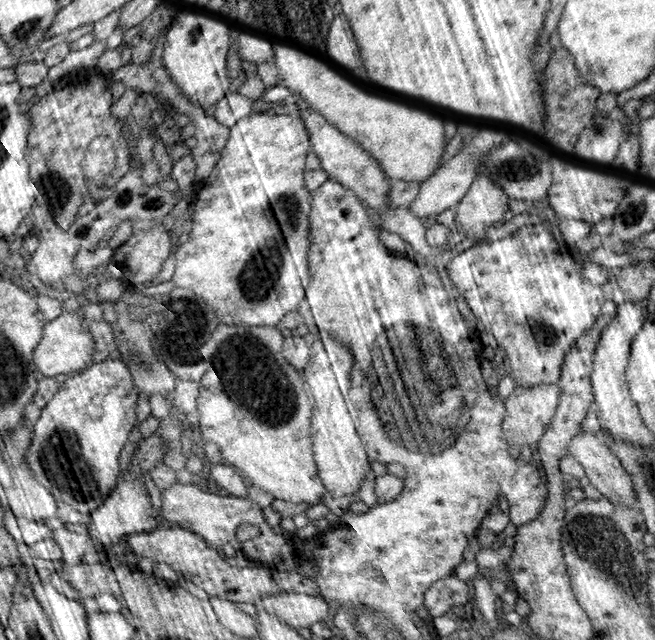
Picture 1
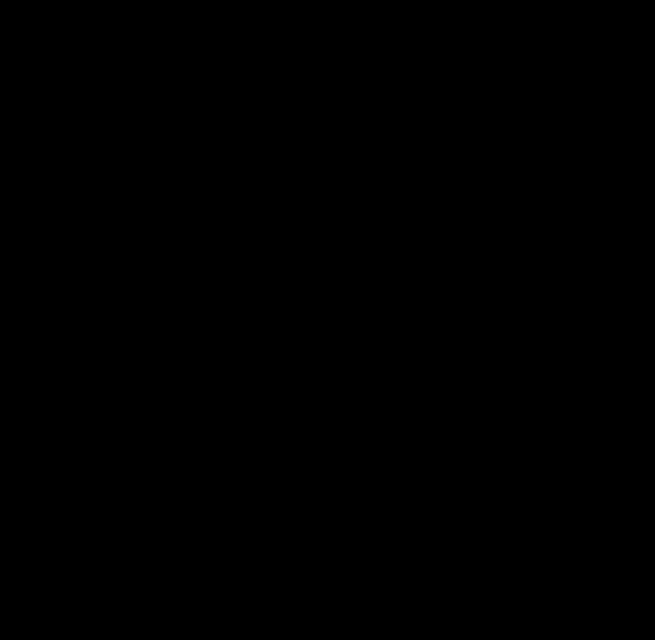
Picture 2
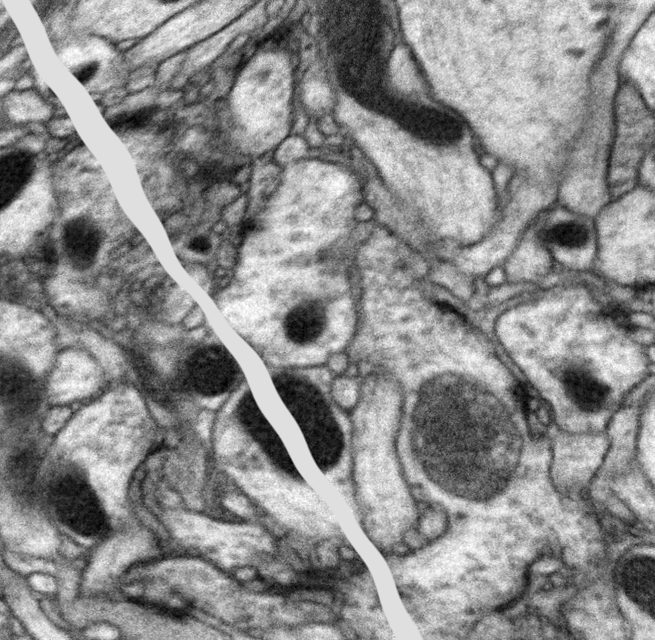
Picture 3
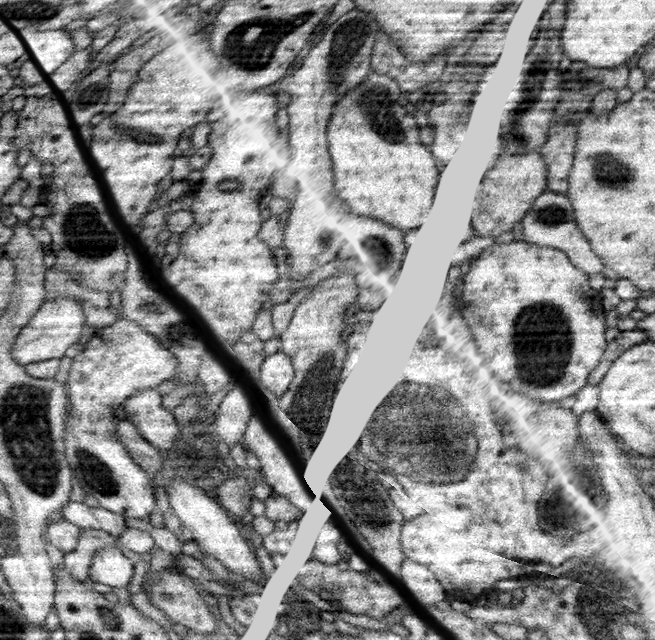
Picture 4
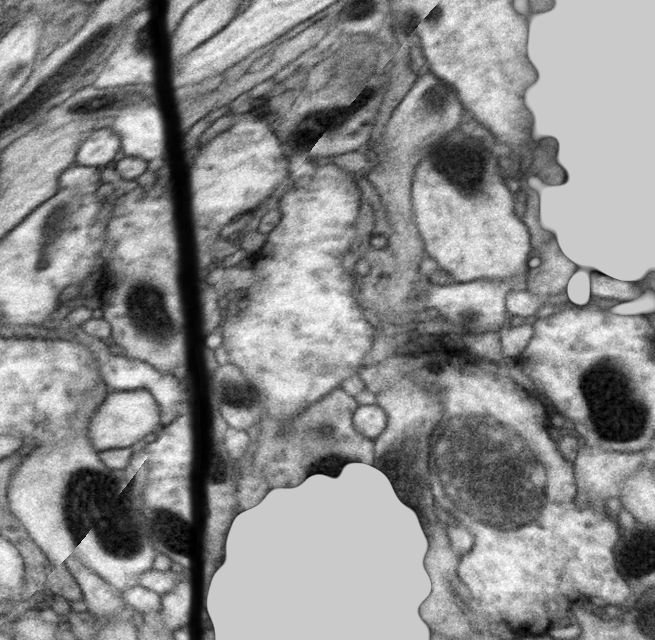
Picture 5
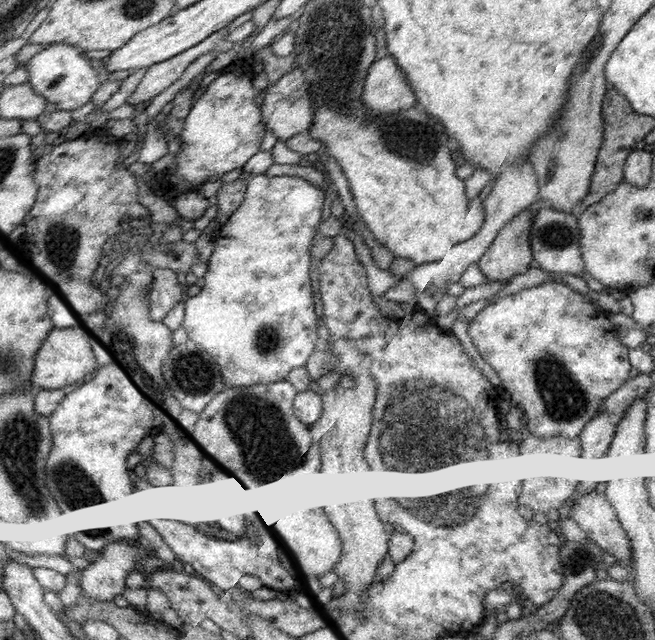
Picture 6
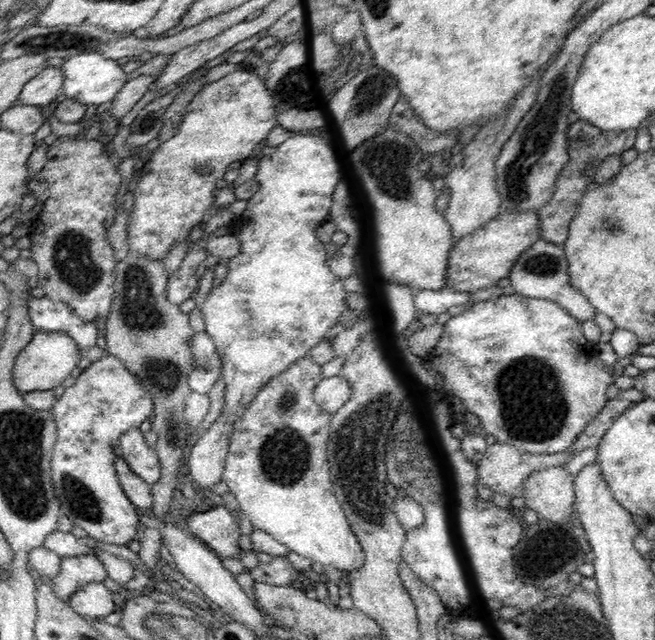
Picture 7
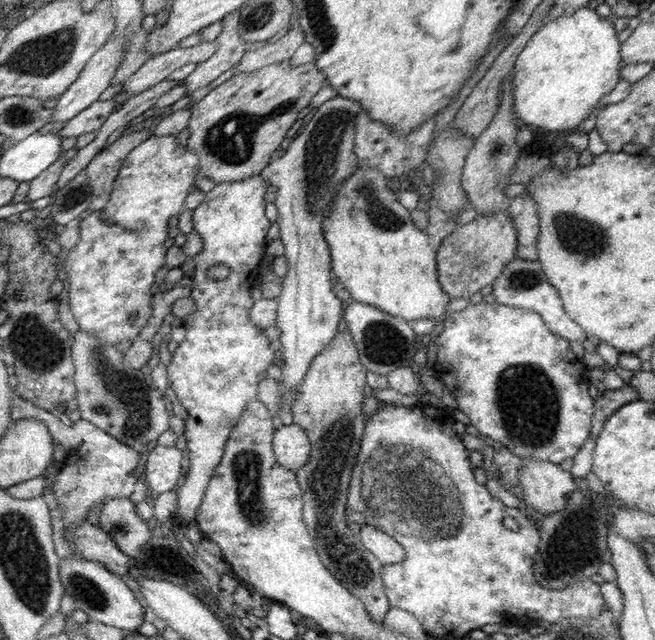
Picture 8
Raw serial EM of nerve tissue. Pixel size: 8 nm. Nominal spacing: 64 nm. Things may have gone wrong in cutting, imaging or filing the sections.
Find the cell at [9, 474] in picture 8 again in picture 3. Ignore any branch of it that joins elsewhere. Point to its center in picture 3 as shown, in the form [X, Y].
[77, 375]

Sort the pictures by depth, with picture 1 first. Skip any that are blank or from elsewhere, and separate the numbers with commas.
1, 3, 6, 5, 7, 4, 8

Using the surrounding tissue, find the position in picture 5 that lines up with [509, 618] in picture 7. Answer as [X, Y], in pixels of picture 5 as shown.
[615, 616]

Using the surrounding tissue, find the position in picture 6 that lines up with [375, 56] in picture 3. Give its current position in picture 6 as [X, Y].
[357, 68]

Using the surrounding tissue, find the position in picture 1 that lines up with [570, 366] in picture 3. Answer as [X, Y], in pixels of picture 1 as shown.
[527, 308]

